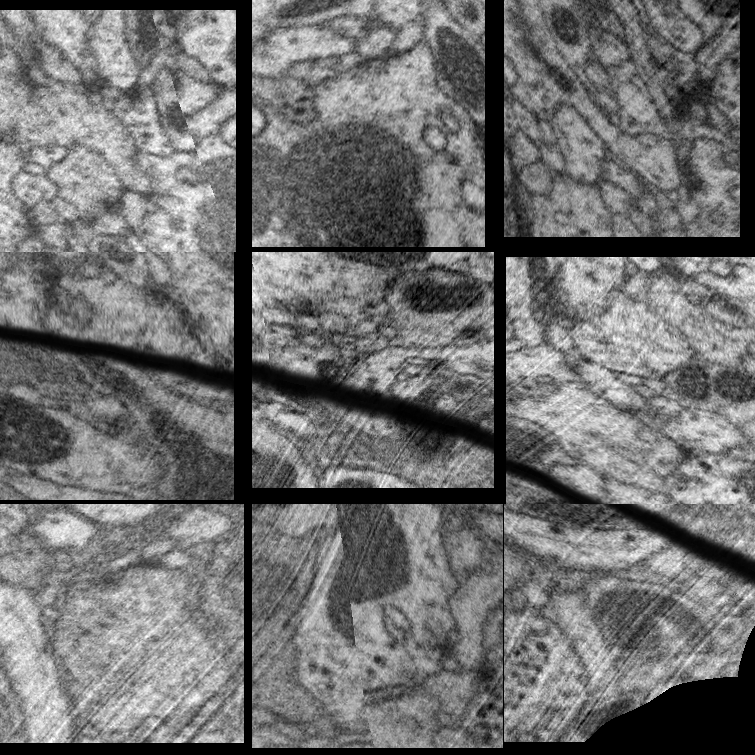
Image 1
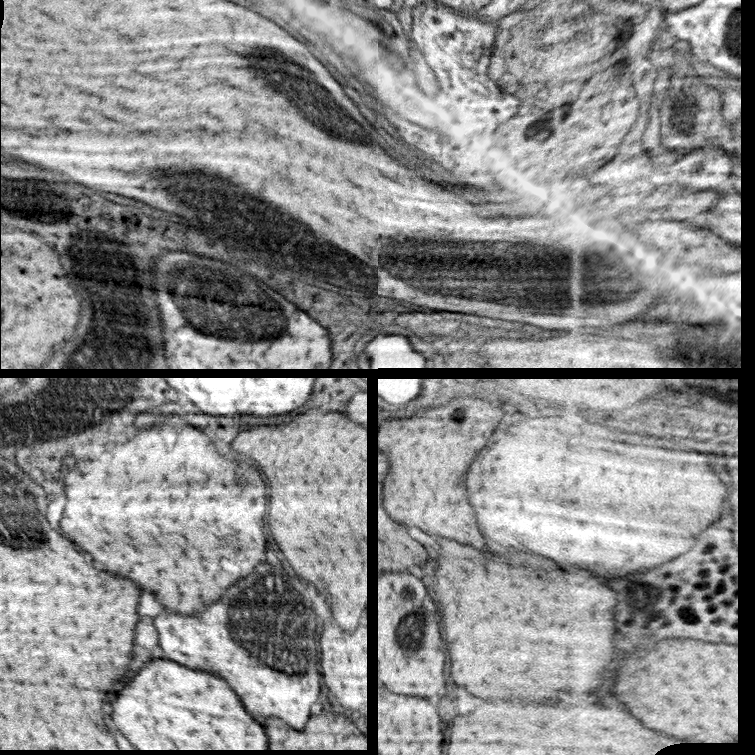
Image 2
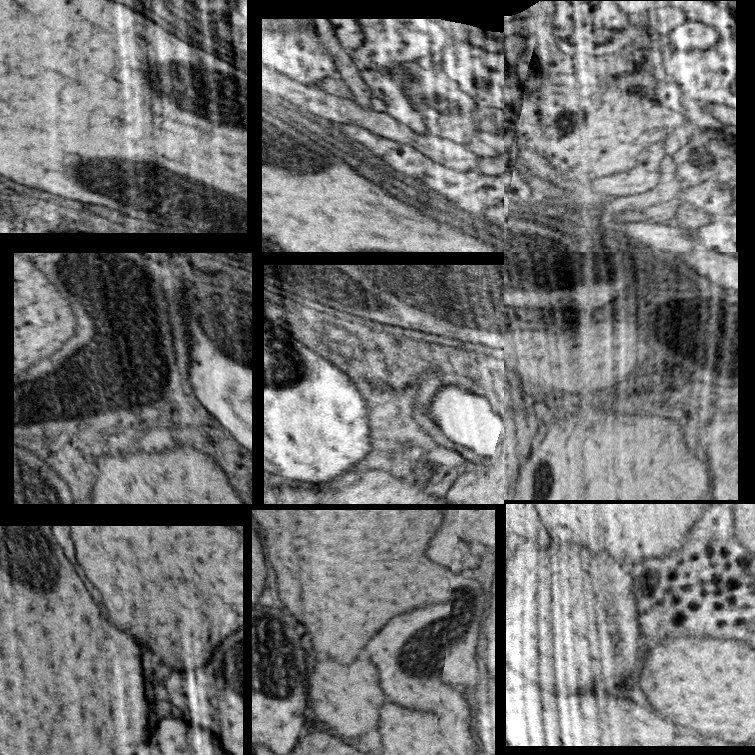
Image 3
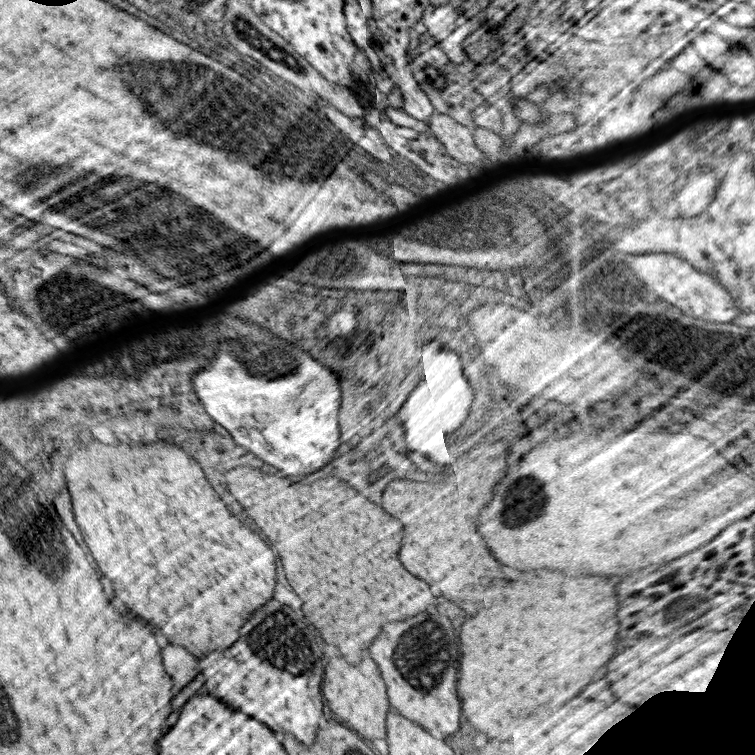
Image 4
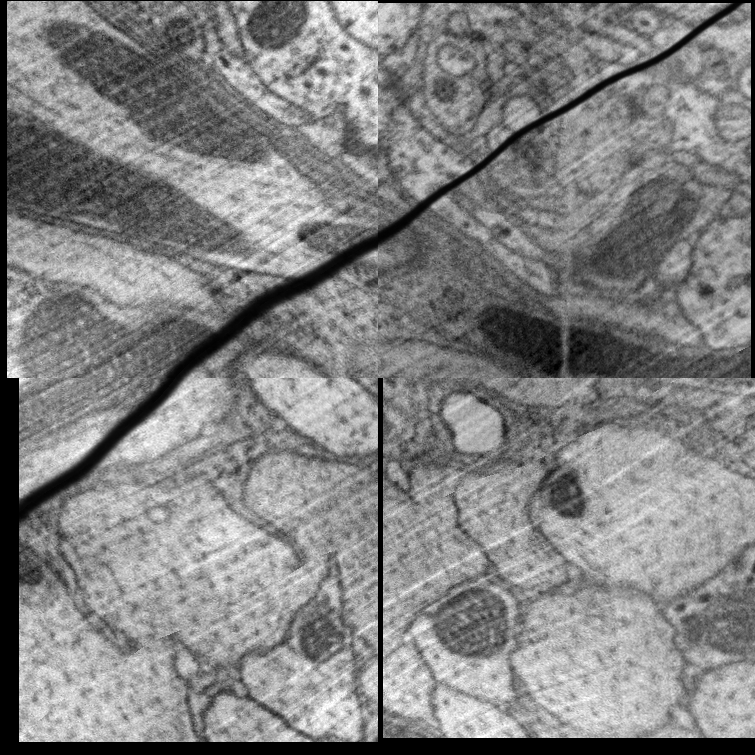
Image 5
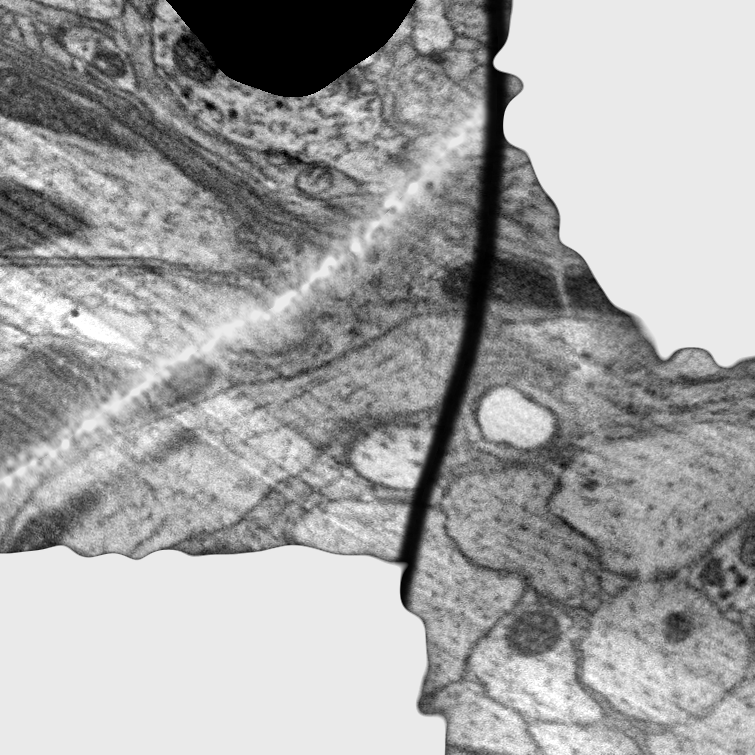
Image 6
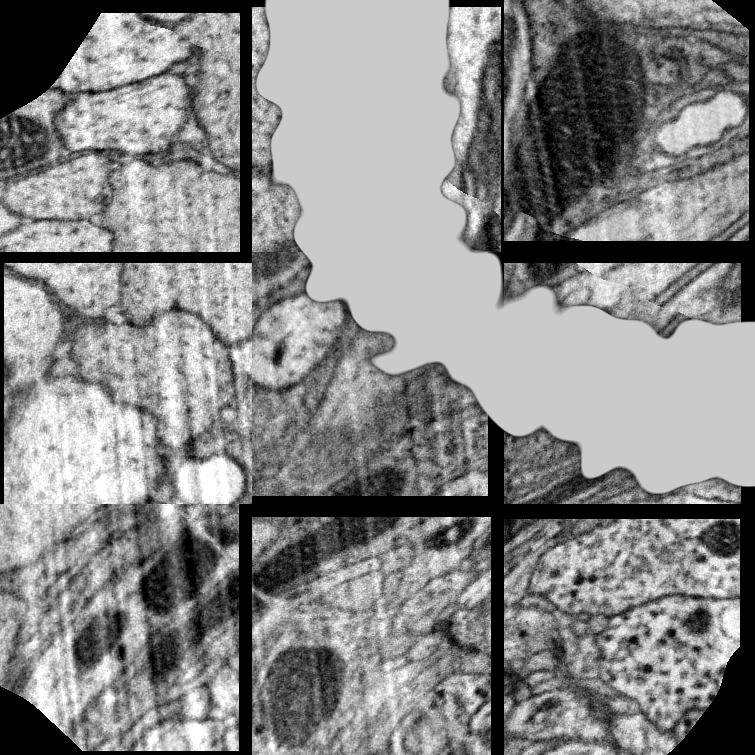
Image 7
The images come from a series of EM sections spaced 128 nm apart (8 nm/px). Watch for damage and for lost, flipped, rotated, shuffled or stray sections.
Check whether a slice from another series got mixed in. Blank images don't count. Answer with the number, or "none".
1

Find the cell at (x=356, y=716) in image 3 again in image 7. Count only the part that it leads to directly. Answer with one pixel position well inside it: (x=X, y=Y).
(x=77, y=189)

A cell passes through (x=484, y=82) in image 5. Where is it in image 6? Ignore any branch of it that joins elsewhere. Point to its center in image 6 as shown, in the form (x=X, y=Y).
(x=432, y=104)

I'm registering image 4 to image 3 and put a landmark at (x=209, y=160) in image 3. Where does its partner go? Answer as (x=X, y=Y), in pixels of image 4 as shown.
(x=264, y=217)

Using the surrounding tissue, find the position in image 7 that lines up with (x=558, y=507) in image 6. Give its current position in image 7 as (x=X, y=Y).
(x=156, y=417)

